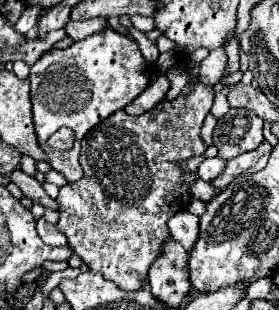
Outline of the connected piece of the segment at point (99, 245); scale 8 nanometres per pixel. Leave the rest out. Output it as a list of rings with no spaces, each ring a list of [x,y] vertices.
[[[196,83],[196,85],[192,85],[192,87],[184,87],[182,93],[180,93],[176,99],[172,99],[172,101],[162,101],[162,103],[158,103],[158,107],[154,107],[154,109],[150,109],[150,111],[138,115],[138,117],[132,117],[132,115],[128,115],[128,113],[124,113],[124,111],[118,111],[116,115],[110,115],[108,119],[104,119],[102,123],[98,123],[96,127],[92,127],[92,129],[84,135],[84,139],[82,139],[80,165],[82,165],[82,169],[84,169],[84,177],[82,177],[80,181],[76,181],[76,183],[70,183],[70,185],[60,187],[60,195],[58,195],[58,199],[60,199],[60,221],[58,221],[56,227],[58,227],[58,231],[62,231],[62,233],[68,237],[68,247],[70,247],[76,255],[78,255],[78,249],[80,249],[80,247],[88,245],[88,259],[84,259],[82,255],[80,255],[80,259],[90,267],[90,271],[100,273],[100,275],[106,277],[108,281],[114,281],[114,283],[116,283],[120,289],[124,289],[124,291],[142,289],[142,281],[148,277],[150,265],[152,265],[152,263],[156,261],[156,257],[160,255],[160,247],[162,247],[164,239],[170,237],[166,221],[168,221],[172,215],[176,215],[178,211],[184,211],[184,209],[188,207],[188,201],[190,201],[190,183],[196,181],[198,175],[196,175],[196,173],[184,173],[184,171],[178,167],[178,163],[188,161],[190,157],[202,155],[202,153],[206,151],[206,145],[204,145],[204,141],[200,139],[200,129],[202,129],[202,125],[204,125],[204,119],[206,119],[210,107],[212,107],[212,101],[214,101],[214,87],[212,87],[212,85],[204,85],[204,83]]]

